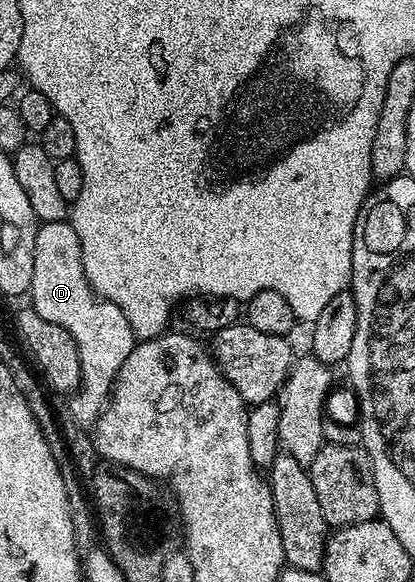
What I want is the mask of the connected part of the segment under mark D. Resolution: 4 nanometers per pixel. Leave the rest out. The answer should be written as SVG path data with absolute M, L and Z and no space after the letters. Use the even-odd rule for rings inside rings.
M72 221L43 222L35 236L35 272L31 272L31 284L27 291L33 297L31 309L43 320L59 324L75 340L81 360L81 384L68 399L69 414L77 422L96 423L106 402L111 397L111 387L117 373L123 368L127 356L131 356L135 335L127 316L111 300L93 291L83 270L79 236Z

